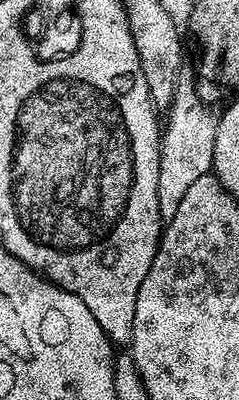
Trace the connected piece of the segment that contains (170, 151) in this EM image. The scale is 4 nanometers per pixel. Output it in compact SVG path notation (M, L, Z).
M182 76L177 80L173 103L163 118L161 155L159 156L159 212L162 223L171 221L187 193L196 182L202 181L213 169L215 156L216 113L208 110L206 99L197 91L197 82Z

